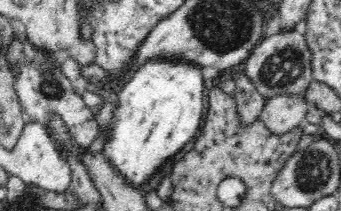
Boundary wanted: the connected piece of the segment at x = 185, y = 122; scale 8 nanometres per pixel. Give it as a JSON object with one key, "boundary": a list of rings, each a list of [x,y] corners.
{"boundary":[[[151,58],[139,66],[133,79],[117,92],[117,106],[101,152],[129,184],[139,188],[195,137],[205,109],[203,89],[205,83],[199,64],[183,59]]]}

